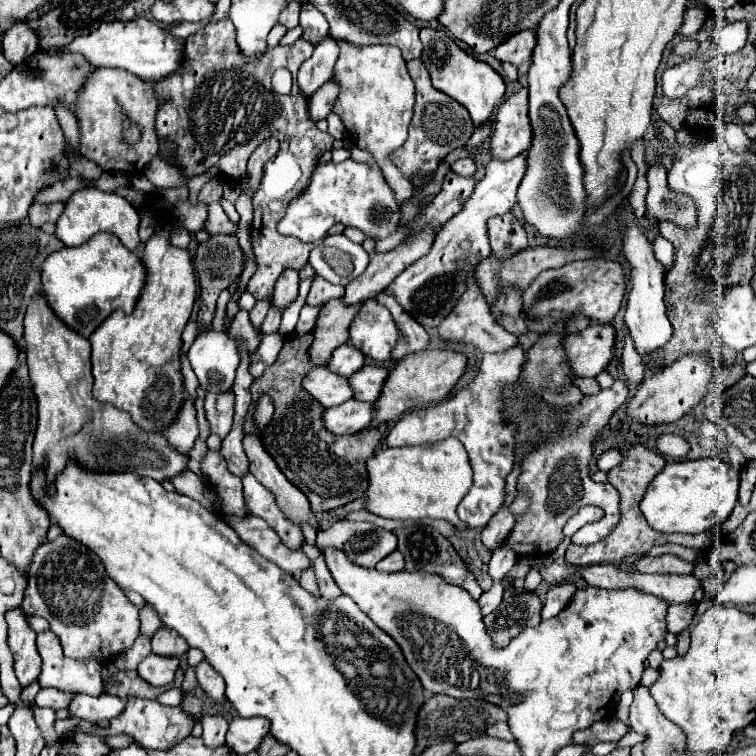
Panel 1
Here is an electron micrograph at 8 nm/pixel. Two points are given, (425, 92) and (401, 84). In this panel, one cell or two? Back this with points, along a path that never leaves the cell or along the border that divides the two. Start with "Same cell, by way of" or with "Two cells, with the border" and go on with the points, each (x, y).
Two cells, with the border (406, 61), (410, 78), (412, 78), (415, 86), (415, 104), (407, 140), (391, 155), (393, 163), (398, 167)

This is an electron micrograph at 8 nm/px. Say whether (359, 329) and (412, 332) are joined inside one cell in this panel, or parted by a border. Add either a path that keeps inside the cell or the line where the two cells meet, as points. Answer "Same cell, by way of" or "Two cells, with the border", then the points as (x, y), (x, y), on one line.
Two cells, with the border (375, 299), (390, 311), (401, 332), (399, 344), (391, 353), (391, 360)

